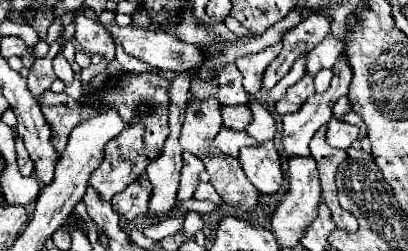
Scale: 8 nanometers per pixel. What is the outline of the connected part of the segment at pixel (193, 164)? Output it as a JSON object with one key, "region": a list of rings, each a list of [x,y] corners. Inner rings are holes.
{"region":[[[184,153],[184,167],[182,167],[182,179],[180,179],[180,189],[178,189],[178,201],[192,199],[192,195],[200,183],[202,171],[204,171],[204,163],[196,155]]]}

